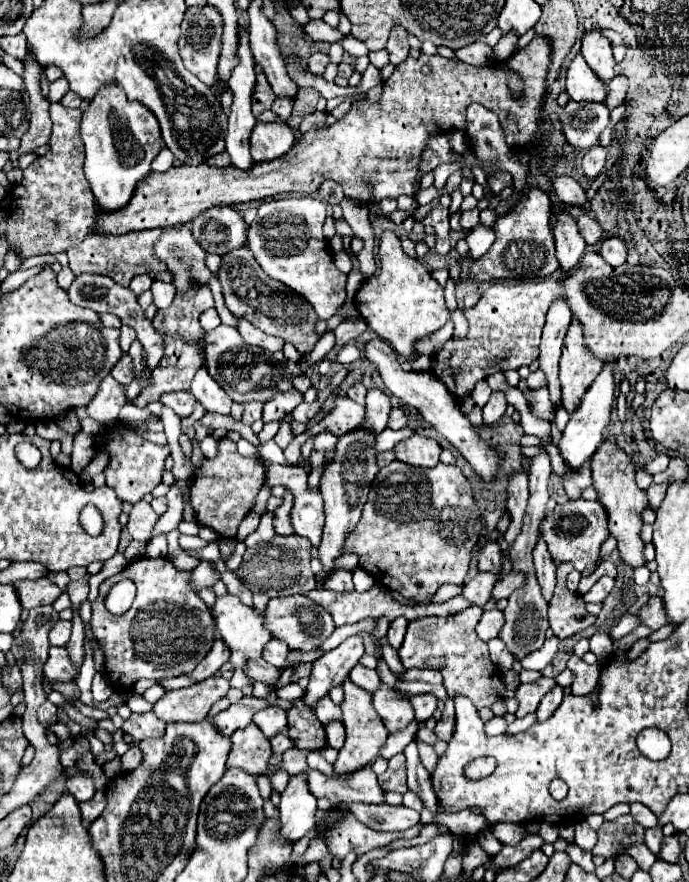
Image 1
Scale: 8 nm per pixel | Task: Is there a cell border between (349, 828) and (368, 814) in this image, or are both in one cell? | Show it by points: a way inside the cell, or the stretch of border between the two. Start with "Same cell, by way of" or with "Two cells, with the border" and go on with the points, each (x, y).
Two cells, with the border (350, 814), (358, 819), (358, 821), (364, 823), (364, 825), (370, 827), (370, 829), (385, 832), (407, 832), (411, 827), (420, 822)

